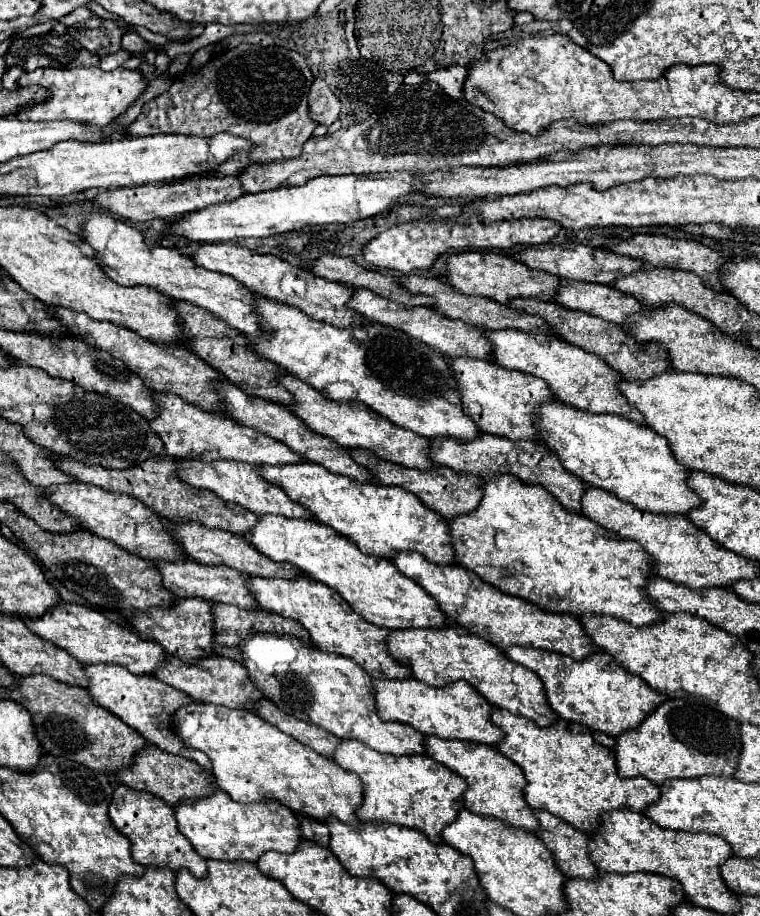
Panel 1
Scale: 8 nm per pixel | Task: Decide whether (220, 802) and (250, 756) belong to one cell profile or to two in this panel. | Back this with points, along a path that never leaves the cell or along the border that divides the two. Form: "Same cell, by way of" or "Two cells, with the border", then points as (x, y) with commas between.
Two cells, with the border (217, 788), (225, 791), (232, 799), (242, 803), (275, 799), (297, 815)

